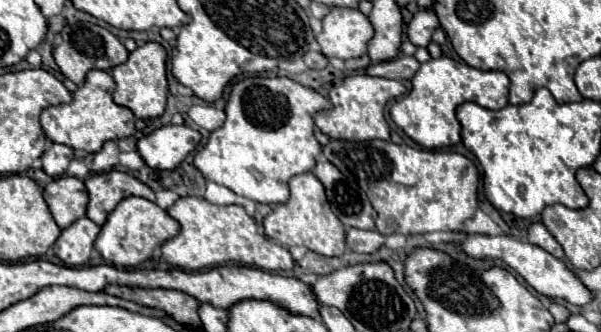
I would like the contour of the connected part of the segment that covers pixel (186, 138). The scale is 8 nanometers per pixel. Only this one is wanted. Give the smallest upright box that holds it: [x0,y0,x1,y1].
[137,125,199,171]

